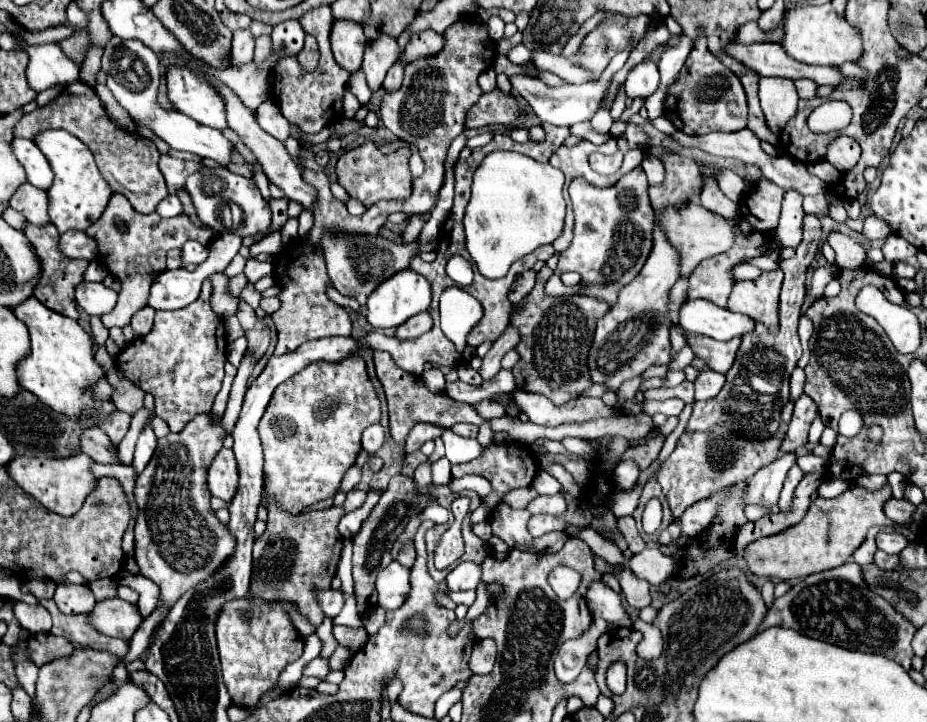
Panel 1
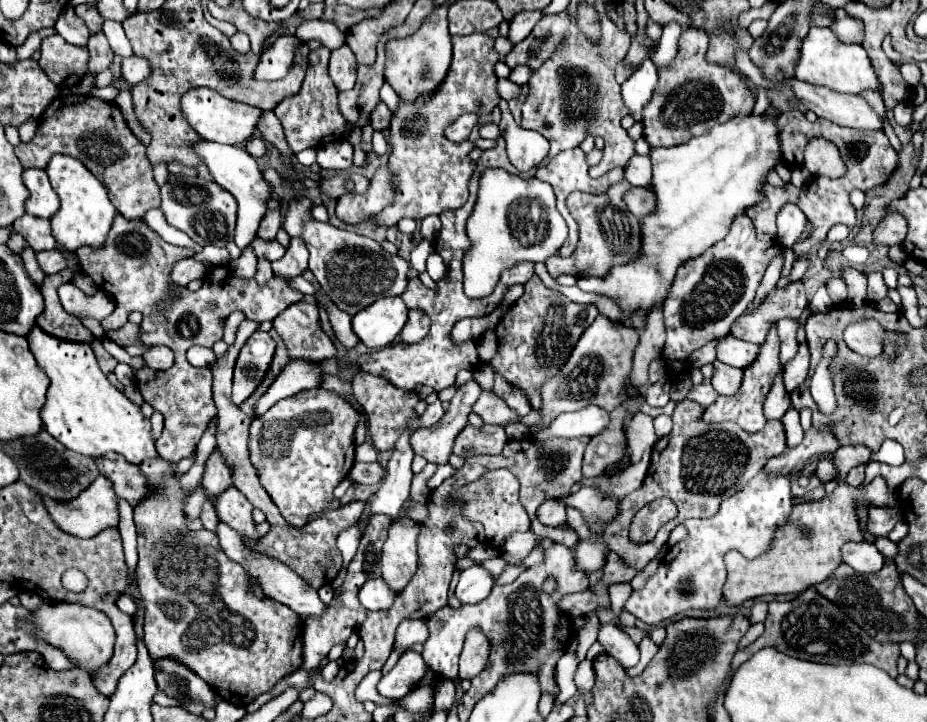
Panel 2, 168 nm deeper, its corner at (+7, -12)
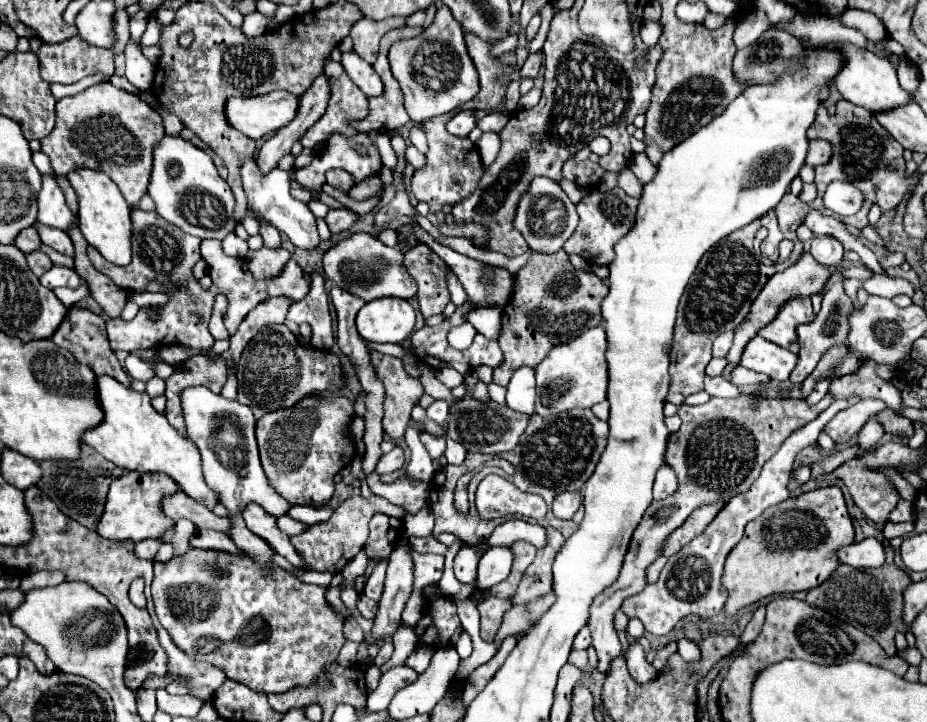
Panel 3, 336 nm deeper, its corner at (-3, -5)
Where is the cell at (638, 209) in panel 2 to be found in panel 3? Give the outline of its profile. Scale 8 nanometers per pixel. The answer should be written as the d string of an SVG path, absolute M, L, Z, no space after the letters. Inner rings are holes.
M624 168L624 170L620 172L620 176L618 176L618 186L620 186L628 196L632 196L632 198L640 198L642 192L644 192L644 184L642 184L628 168Z

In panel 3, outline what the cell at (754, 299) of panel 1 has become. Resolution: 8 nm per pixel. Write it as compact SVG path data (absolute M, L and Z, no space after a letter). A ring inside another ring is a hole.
M796 296L786 300L776 318L768 322L764 328L758 330L758 334L790 352L798 352L798 336L796 336L796 326L806 324L814 318L812 312L812 302L810 296Z

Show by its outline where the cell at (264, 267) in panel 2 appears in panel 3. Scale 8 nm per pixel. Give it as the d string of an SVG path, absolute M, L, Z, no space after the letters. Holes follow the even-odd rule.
M262 224L262 228L260 228L260 236L264 238L264 246L266 248L270 248L270 250L276 250L276 248L280 248L280 232L274 228L274 226L270 226L270 224Z

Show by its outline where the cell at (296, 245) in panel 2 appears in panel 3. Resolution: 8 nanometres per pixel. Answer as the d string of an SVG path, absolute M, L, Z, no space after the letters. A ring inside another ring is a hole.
M312 272L312 290L300 302L294 302L288 310L288 320L302 324L308 322L312 326L312 346L330 350L334 346L332 332L332 316L328 308L328 296L324 292L324 278L320 272Z

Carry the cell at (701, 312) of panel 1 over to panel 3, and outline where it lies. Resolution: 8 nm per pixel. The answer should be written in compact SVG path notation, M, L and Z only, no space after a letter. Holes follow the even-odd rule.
M754 336L744 348L740 364L744 368L770 376L770 380L774 382L784 382L788 380L796 360L798 356L788 352L786 348L780 348L778 344L772 344L762 336Z

